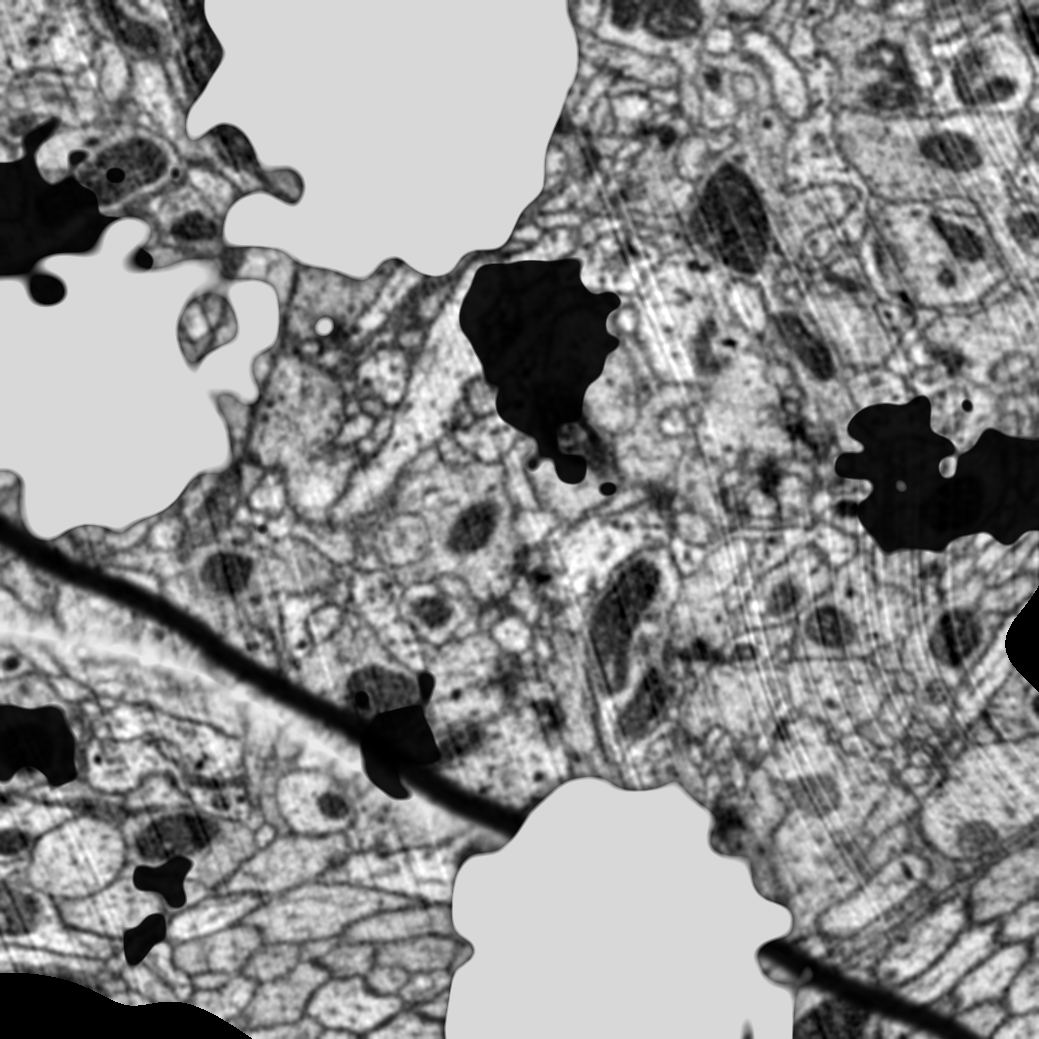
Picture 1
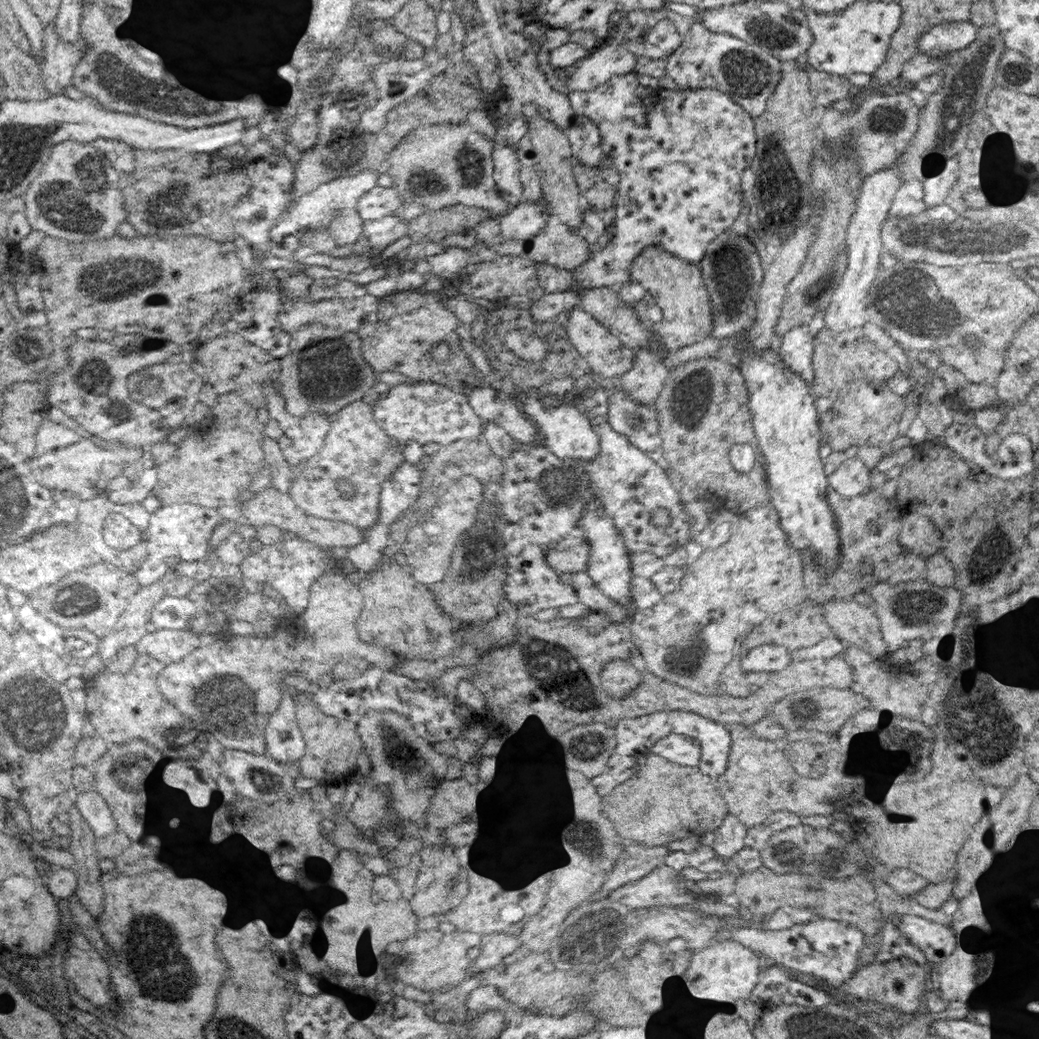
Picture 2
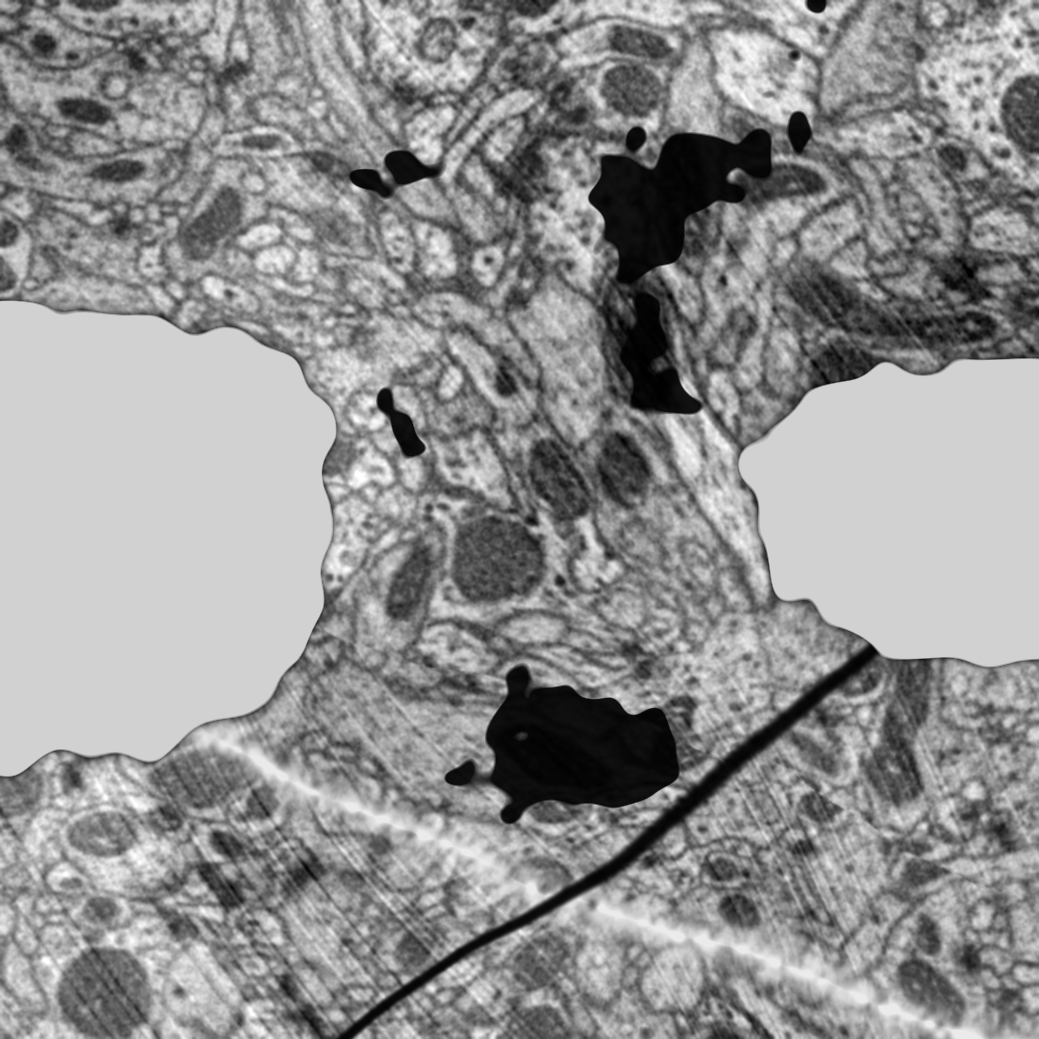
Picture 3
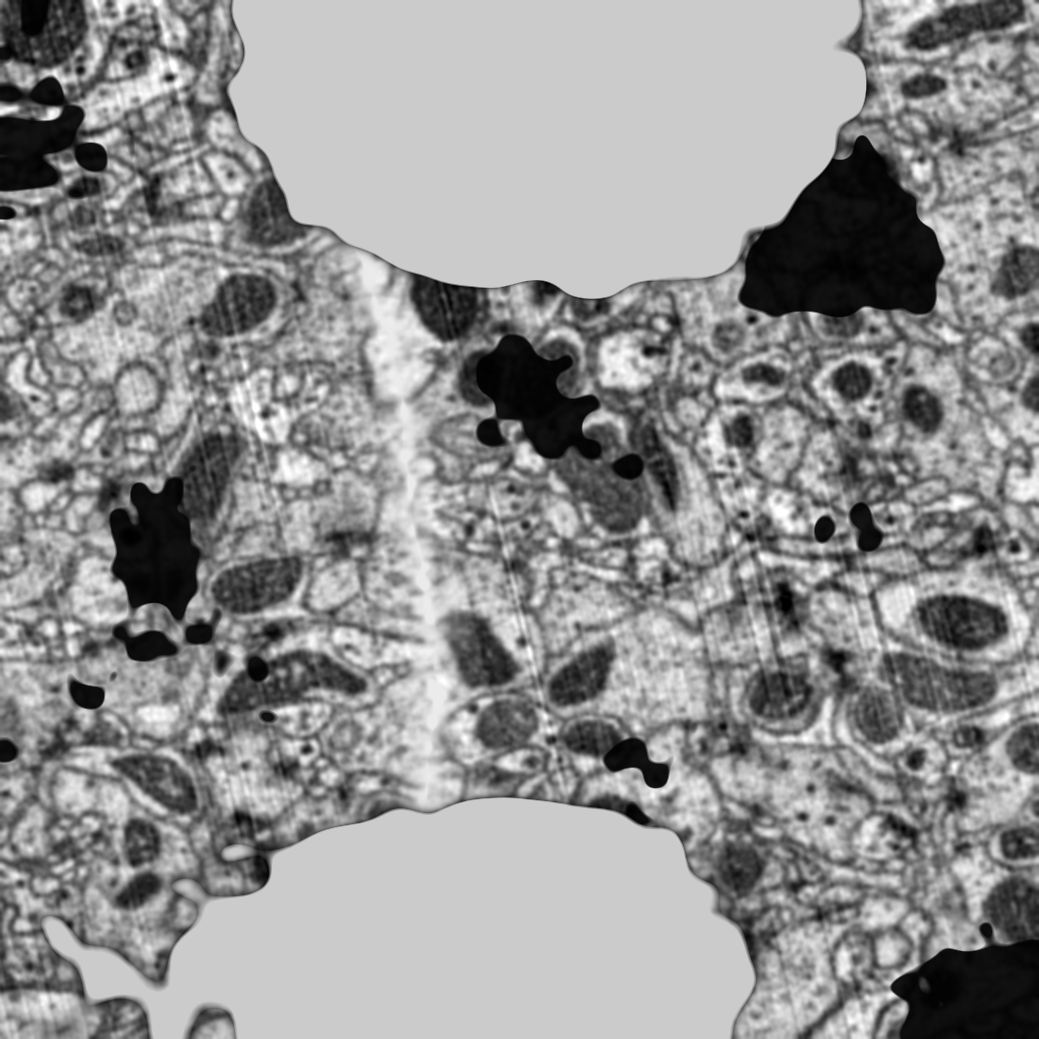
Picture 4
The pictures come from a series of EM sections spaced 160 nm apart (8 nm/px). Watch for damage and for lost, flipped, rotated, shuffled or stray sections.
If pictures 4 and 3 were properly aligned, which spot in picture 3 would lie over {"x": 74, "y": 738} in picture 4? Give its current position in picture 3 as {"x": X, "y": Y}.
{"x": 977, "y": 823}

